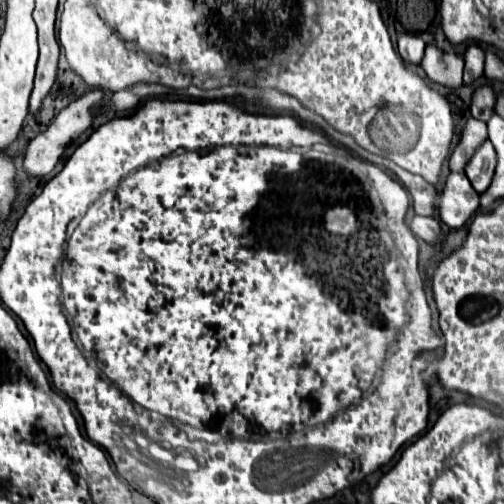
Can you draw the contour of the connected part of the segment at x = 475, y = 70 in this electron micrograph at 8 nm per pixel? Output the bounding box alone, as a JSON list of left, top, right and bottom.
[464,45,484,85]

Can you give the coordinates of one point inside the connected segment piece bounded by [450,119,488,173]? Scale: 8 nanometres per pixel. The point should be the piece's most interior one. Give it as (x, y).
(474, 134)

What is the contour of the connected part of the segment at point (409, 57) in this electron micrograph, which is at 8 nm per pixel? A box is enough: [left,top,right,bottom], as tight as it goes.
[398,33,426,65]

